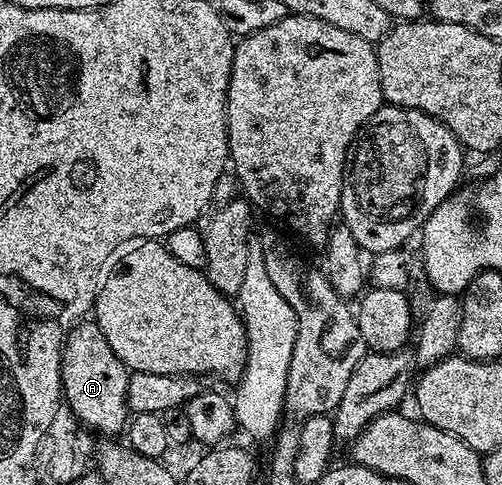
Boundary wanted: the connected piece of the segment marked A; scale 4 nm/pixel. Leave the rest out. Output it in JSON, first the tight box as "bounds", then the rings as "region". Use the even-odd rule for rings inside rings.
{"bounds":[61,320,129,434],"region":[[[93,320],[78,322],[67,331],[61,360],[63,398],[73,414],[75,422],[87,425],[99,434],[124,433],[129,421],[127,408],[127,380],[129,371],[125,363],[109,348],[105,332]]]}

